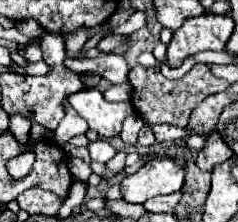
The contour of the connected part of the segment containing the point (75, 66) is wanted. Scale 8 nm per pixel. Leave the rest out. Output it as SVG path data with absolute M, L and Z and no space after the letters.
M101 54L99 58L85 58L83 60L67 57L64 63L67 68L78 74L95 72L101 78L109 80L111 84L125 84L127 74L131 70L125 56L119 56L119 54Z

